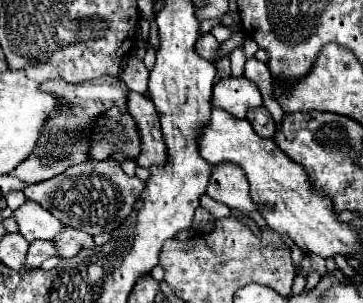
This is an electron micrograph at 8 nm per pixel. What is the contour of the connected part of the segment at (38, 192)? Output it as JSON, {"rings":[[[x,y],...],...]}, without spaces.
{"rings":[[[112,160],[104,162],[82,162],[76,166],[70,166],[64,174],[32,184],[24,188],[24,194],[44,206],[46,210],[52,210],[56,218],[62,222],[68,222],[68,226],[84,230],[88,234],[100,234],[100,232],[112,232],[116,230],[124,218],[128,218],[134,212],[136,200],[142,196],[146,188],[146,182],[140,178],[130,178],[122,172],[120,166]]]}

